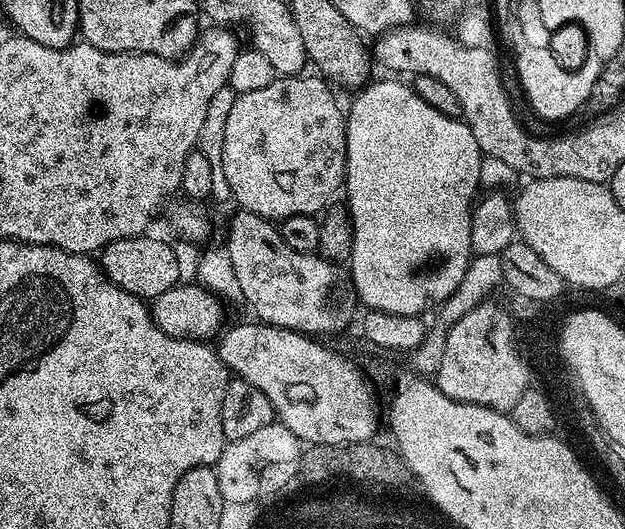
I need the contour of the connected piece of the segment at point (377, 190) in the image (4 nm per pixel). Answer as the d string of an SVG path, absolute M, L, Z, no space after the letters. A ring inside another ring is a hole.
M399 78L387 79L391 80L372 79L366 86L359 88L354 93L355 101L352 102L351 109L348 107L345 112L347 118L347 174L345 177L347 202L345 202L345 208L350 213L352 226L349 275L355 287L358 303L364 309L385 315L422 317L430 308L438 309L457 290L472 260L470 224L473 205L480 195L479 179L483 176L485 157L483 151L477 146L477 138L473 138L473 130L469 130L469 126L463 119L441 114L441 110L433 110L433 106L429 106L425 98L418 96L410 83L402 84L399 81L402 79Z

